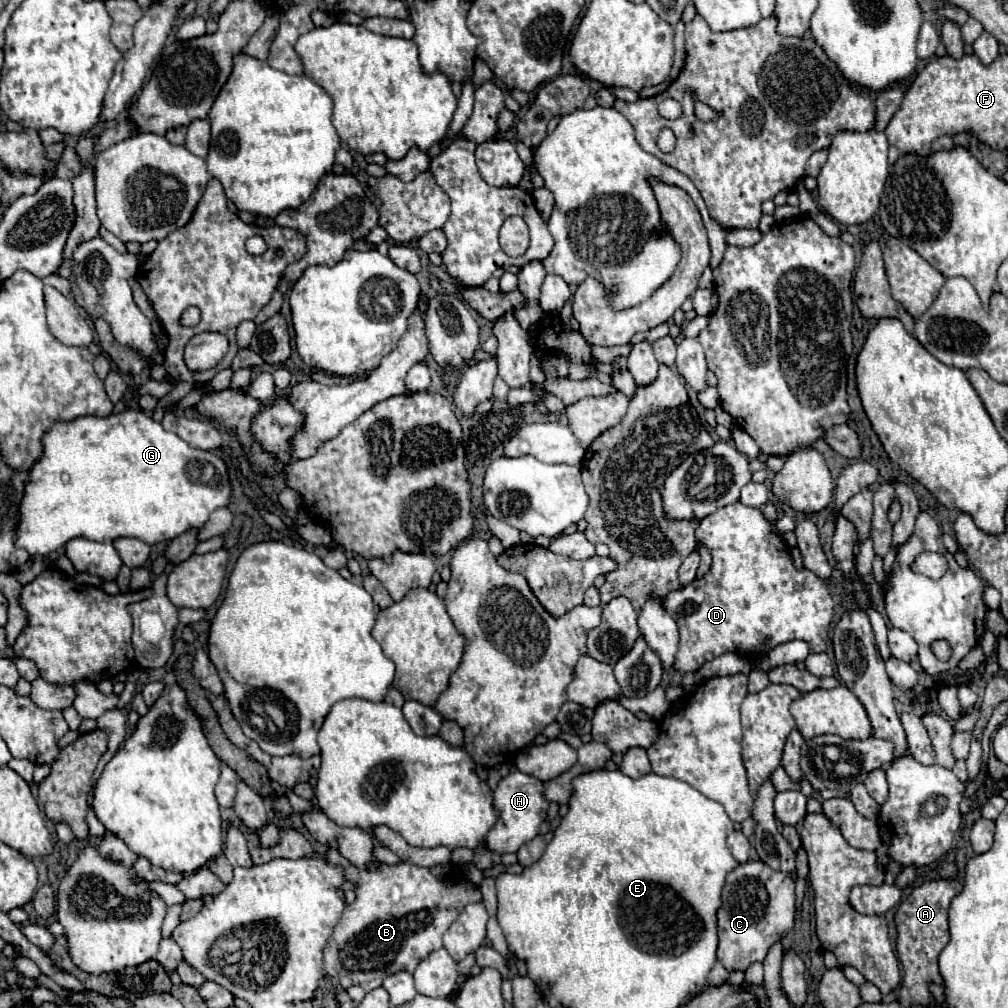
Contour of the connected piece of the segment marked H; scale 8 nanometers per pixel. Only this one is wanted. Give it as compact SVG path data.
M519 770L507 774L499 780L497 790L493 792L493 808L497 810L497 822L493 824L491 832L485 836L485 844L491 852L505 854L517 852L525 842L531 842L539 834L539 826L547 816L547 800L543 798L543 782L523 774Z

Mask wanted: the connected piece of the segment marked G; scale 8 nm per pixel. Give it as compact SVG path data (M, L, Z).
M127 408L119 414L113 412L109 416L77 416L73 420L57 420L47 432L43 432L43 456L29 468L27 488L23 492L23 504L19 506L21 518L19 518L19 532L15 534L15 546L25 548L29 554L47 556L77 536L95 540L95 542L113 542L119 536L139 538L145 544L169 542L189 528L201 528L213 510L217 510L221 506L229 506L229 502L231 502L231 484L229 484L229 476L227 476L227 468L225 468L223 460L219 460L215 454L211 454L207 450L193 448L185 440L175 436L173 432L163 430L161 422L153 420L141 408Z

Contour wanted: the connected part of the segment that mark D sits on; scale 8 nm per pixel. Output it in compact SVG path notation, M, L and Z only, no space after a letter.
M741 502L719 508L699 522L695 536L699 544L711 550L711 570L701 580L693 580L691 584L681 586L679 590L669 592L663 598L663 608L677 622L681 634L679 652L675 658L675 668L681 674L695 672L705 662L725 652L737 652L739 656L755 662L757 658L767 656L775 646L791 642L795 638L807 640L811 644L811 652L825 652L829 628L835 616L833 598L827 586L821 584L821 580L813 572L797 570L793 566L789 546L783 542L781 534L775 532L775 526L765 520L759 508L751 508Z

